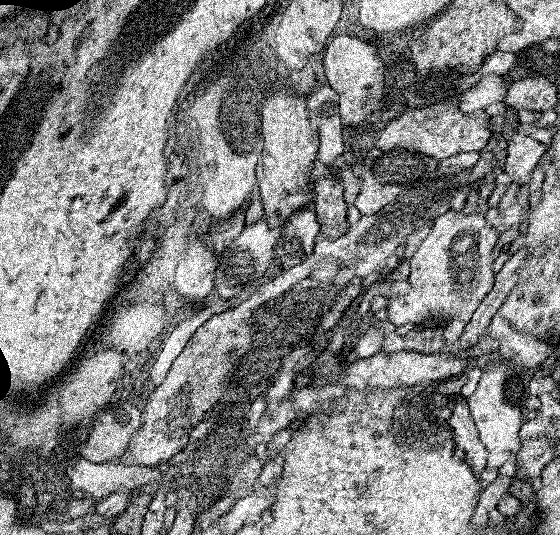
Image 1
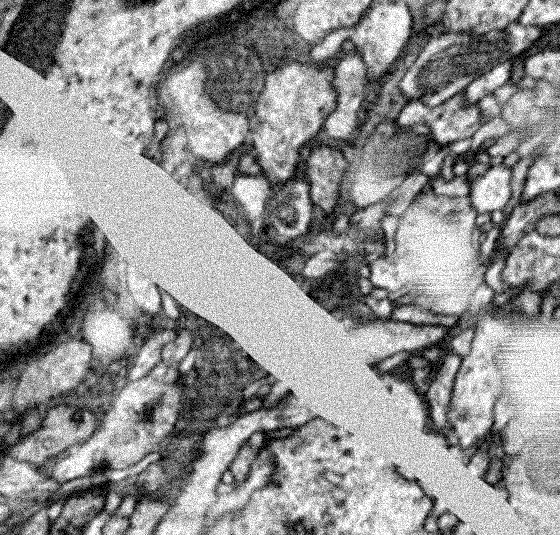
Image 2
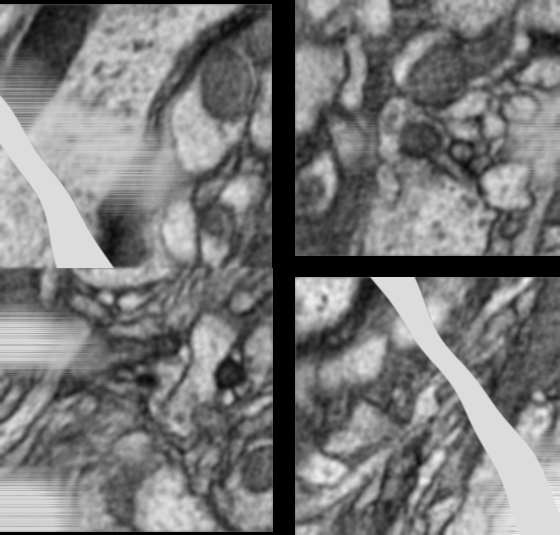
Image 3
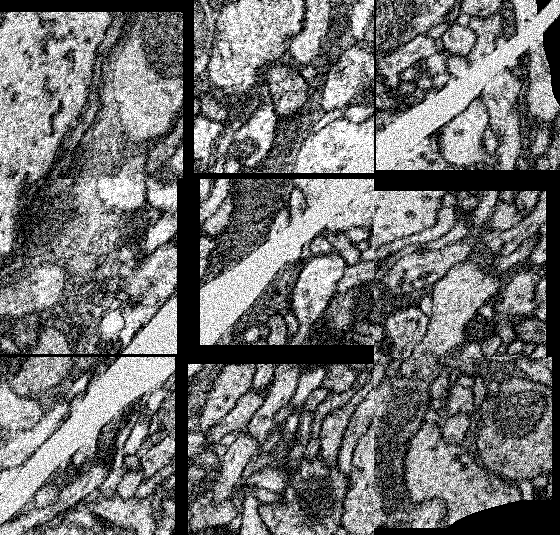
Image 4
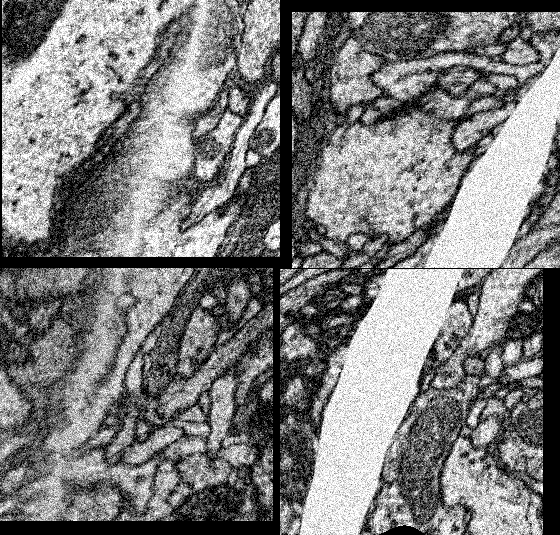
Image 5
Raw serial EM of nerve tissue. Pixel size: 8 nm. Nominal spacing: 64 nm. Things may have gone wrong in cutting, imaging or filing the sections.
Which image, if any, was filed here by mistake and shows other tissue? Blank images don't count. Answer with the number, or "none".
none

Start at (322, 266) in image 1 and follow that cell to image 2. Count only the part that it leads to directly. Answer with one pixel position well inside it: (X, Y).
(319, 265)

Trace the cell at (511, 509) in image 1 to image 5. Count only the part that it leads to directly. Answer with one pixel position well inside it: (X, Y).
(482, 437)

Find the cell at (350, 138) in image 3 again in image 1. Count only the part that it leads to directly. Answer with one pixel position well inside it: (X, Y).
(331, 211)

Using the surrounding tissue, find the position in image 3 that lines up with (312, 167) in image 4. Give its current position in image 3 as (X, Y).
(378, 215)

